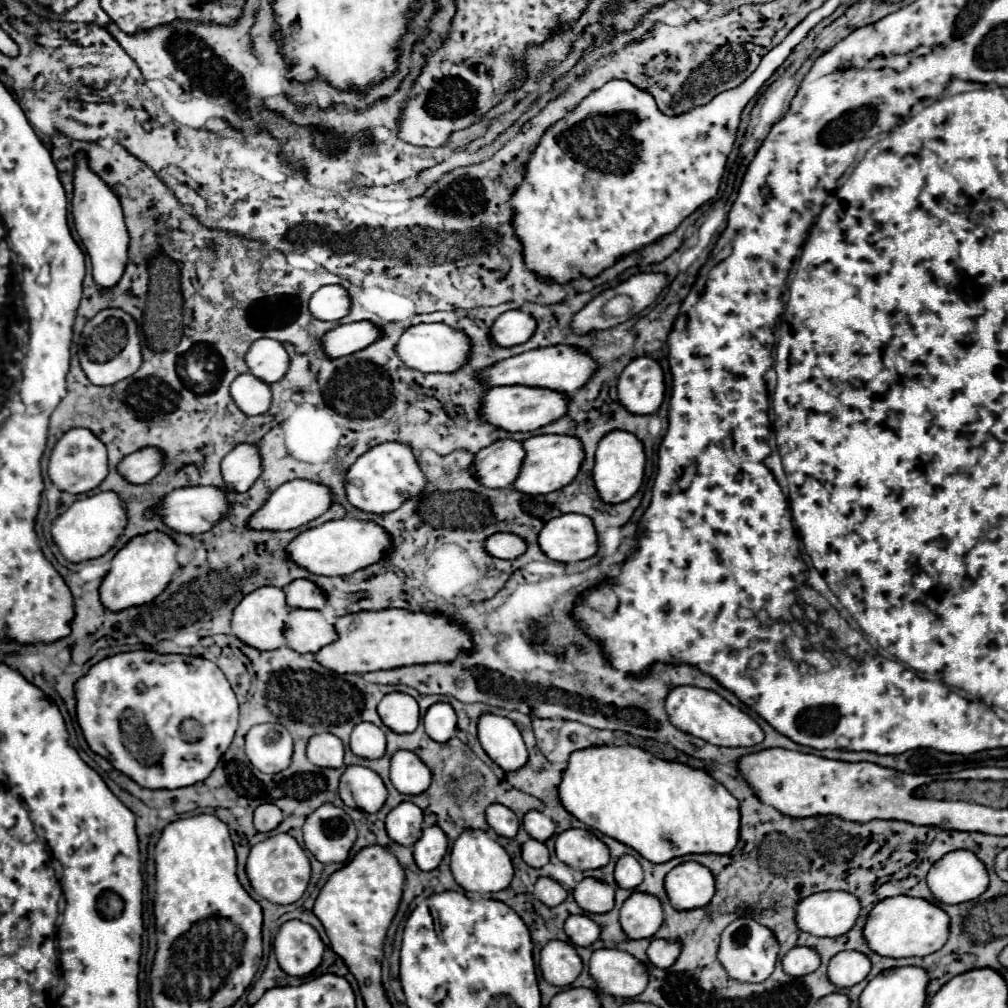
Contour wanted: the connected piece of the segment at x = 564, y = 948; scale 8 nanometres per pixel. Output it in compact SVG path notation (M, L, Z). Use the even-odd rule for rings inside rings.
M550 940L540 952L540 970L548 984L568 986L582 972L582 960L570 942Z

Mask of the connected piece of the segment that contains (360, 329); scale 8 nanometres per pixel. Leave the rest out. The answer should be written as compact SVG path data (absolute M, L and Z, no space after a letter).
M368 320L342 324L324 336L324 350L332 358L348 356L348 354L354 354L358 350L368 348L380 336L382 336L380 326L376 326Z

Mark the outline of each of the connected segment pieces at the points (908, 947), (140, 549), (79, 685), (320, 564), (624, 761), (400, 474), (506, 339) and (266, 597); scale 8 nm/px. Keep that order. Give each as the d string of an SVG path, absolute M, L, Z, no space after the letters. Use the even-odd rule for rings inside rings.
M892 896L878 902L864 926L864 936L868 946L880 954L890 958L904 958L904 956L928 956L940 950L950 934L950 916L936 904L924 898L912 896Z
M148 532L132 538L112 560L112 568L100 588L102 604L110 610L126 610L130 606L152 602L164 592L164 588L180 568L180 564L176 562L178 548L180 546L164 532Z
M154 650L120 652L94 664L82 678L78 678L74 688L76 718L88 746L144 788L174 790L206 780L228 750L238 728L238 700L232 686L214 662L200 656L158 654ZM128 708L142 714L150 734L144 734L144 726L128 726L128 718L124 716ZM184 720L194 720L194 726L182 726Z
M342 518L324 522L318 528L310 528L296 536L288 546L288 556L298 566L304 566L312 574L322 576L344 576L356 570L368 568L372 564L382 562L390 552L394 552L392 534L372 520L358 520L358 518Z
M590 746L570 754L568 766L558 786L562 806L580 822L596 828L598 832L634 848L650 862L668 862L686 854L728 854L738 842L738 800L704 770L660 760L648 750L636 746Z
M382 442L362 454L346 474L346 494L352 506L364 512L394 512L406 500L418 496L426 488L426 476L406 442Z
M508 310L492 326L492 342L498 346L516 346L530 340L536 332L536 318L526 310Z
M264 586L244 596L236 606L232 616L232 634L256 650L276 650L284 644L284 620L288 612L290 606L286 604L286 592L282 588Z

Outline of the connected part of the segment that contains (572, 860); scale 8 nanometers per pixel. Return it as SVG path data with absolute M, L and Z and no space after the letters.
M570 828L556 838L556 856L578 870L592 870L606 866L610 860L608 846L592 832L582 828Z

